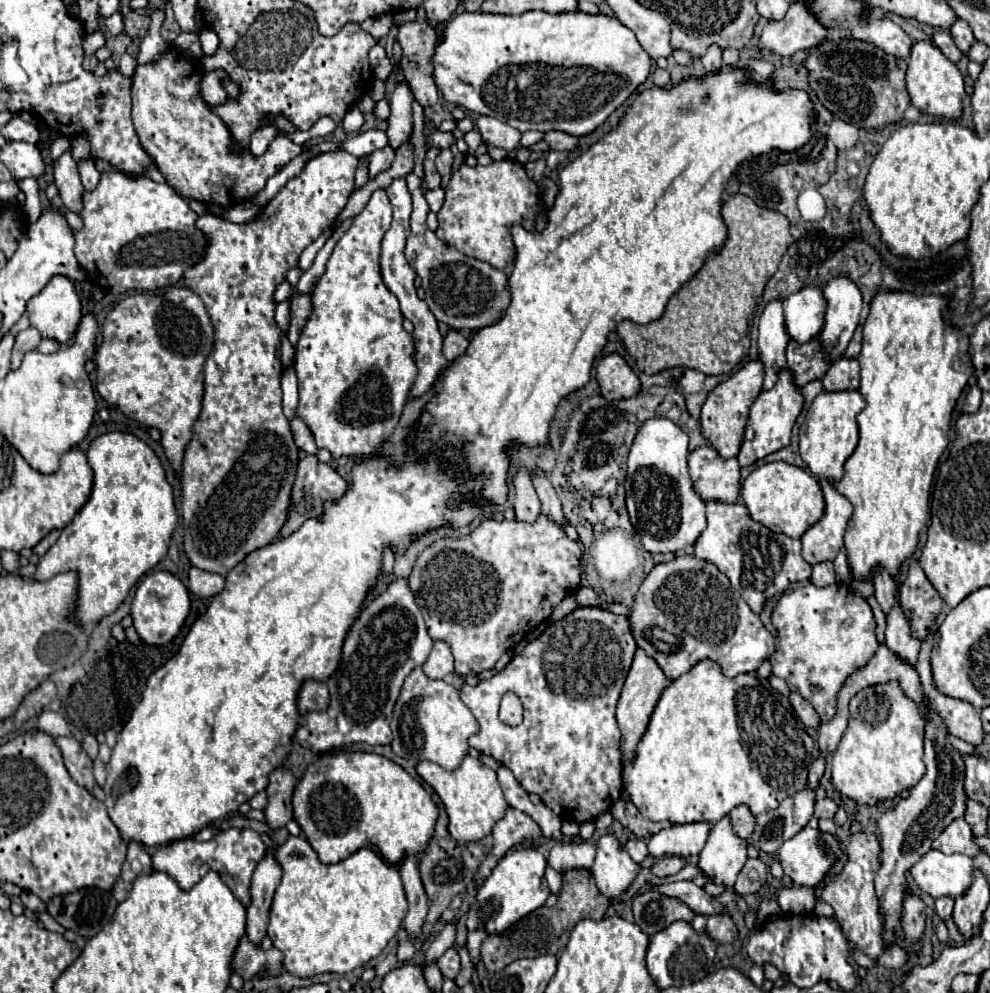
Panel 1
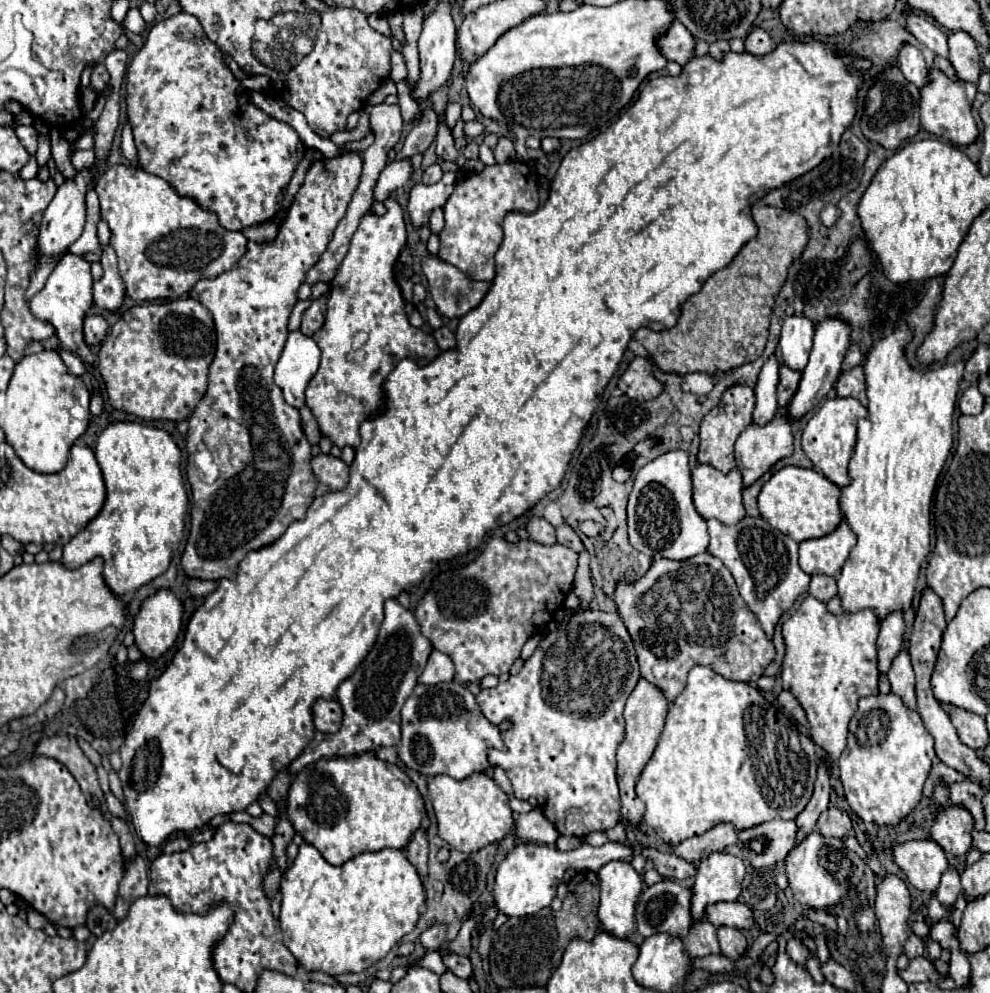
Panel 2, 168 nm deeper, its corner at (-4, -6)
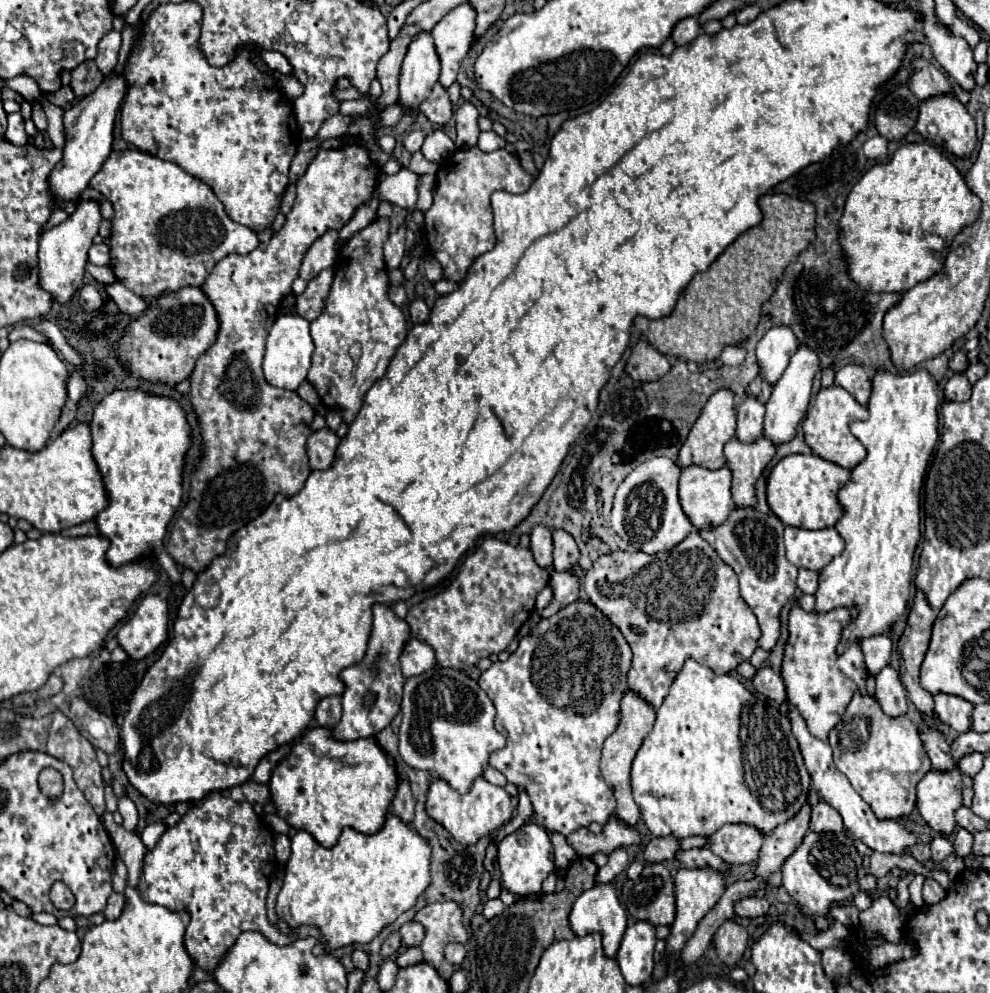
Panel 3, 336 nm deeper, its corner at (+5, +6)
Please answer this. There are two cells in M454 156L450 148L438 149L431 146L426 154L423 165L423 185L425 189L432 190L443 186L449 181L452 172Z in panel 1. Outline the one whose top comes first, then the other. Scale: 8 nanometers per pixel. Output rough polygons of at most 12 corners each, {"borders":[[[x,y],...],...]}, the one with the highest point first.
{"borders":[[[432,145],[425,154],[423,185],[439,188],[444,181],[435,166],[439,149]],[[450,148],[439,149],[435,166],[449,181],[454,156]]]}

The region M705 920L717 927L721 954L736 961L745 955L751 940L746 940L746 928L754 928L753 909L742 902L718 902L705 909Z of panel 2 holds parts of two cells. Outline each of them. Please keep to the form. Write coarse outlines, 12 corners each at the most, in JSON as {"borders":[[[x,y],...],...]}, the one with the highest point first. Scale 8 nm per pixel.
{"borders":[[[718,902],[705,909],[715,927],[754,928],[753,909],[742,902]],[[717,927],[721,954],[731,961],[744,956],[751,943],[746,932]]]}

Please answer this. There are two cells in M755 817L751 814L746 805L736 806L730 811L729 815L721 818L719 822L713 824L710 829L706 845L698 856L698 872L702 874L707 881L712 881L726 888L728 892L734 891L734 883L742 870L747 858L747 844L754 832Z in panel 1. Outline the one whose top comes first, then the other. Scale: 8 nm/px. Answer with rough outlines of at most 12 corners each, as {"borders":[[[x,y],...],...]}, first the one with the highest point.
{"borders":[[[746,805],[736,806],[729,817],[734,834],[749,840],[755,817]],[[729,815],[710,829],[698,872],[734,891],[748,840]]]}

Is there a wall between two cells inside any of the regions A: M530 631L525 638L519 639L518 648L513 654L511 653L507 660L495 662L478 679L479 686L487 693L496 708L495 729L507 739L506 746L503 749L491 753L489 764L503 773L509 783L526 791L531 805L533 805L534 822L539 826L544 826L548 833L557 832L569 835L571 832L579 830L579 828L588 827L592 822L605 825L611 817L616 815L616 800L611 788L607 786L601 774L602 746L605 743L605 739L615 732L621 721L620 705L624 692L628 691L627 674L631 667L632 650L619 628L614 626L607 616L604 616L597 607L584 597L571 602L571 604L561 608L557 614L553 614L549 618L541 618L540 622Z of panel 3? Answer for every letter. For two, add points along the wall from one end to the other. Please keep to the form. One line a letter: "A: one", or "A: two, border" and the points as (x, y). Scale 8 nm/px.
A: one

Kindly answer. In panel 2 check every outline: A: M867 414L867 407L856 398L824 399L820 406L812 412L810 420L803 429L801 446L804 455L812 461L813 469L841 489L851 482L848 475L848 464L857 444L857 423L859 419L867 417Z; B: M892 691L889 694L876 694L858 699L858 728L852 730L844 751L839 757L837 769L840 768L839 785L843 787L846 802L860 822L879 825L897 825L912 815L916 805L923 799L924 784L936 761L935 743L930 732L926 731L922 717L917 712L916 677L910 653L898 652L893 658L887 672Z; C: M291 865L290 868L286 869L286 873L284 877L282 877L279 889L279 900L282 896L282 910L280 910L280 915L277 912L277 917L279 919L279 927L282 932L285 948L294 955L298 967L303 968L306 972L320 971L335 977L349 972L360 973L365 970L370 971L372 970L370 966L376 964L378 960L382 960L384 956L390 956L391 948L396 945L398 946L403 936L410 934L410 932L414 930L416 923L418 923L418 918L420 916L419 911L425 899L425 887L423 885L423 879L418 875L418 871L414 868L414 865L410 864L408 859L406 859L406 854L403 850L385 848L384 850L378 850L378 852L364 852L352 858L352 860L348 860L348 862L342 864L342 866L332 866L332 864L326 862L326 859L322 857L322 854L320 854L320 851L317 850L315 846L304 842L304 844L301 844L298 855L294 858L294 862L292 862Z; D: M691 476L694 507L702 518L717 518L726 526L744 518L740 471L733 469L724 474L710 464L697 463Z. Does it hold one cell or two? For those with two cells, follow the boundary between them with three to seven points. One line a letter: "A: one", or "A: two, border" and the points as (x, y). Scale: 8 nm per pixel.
A: one
B: two, border (891, 692), (896, 694), (907, 706), (916, 709)
C: one
D: one

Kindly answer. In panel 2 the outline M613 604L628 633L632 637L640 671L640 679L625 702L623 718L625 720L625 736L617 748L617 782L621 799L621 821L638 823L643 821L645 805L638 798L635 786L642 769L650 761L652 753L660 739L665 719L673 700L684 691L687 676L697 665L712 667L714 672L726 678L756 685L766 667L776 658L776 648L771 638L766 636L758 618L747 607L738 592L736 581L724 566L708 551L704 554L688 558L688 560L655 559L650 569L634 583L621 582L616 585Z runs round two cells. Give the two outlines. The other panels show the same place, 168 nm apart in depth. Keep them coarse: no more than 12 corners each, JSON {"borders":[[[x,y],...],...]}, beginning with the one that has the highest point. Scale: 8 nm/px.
{"borders":[[[708,551],[612,602],[669,705],[697,665],[756,685],[776,648]],[[642,677],[625,702],[616,754],[621,821],[643,821],[635,786],[668,710]]]}

